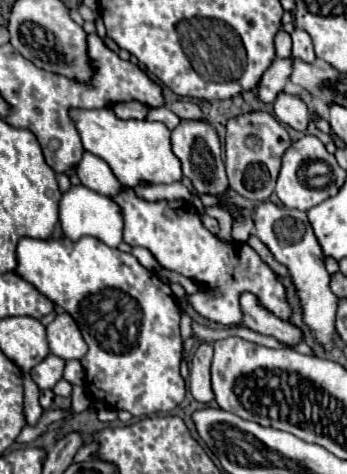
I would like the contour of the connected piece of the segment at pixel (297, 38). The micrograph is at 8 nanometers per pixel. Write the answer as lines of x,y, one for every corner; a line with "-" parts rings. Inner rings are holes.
298,27
292,31
292,57
302,59
306,63
312,63
316,59
310,35

